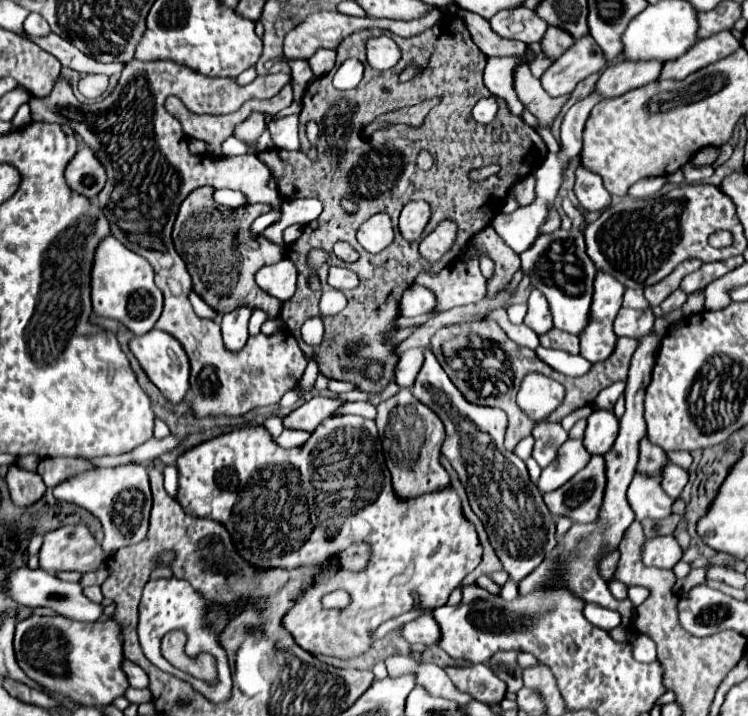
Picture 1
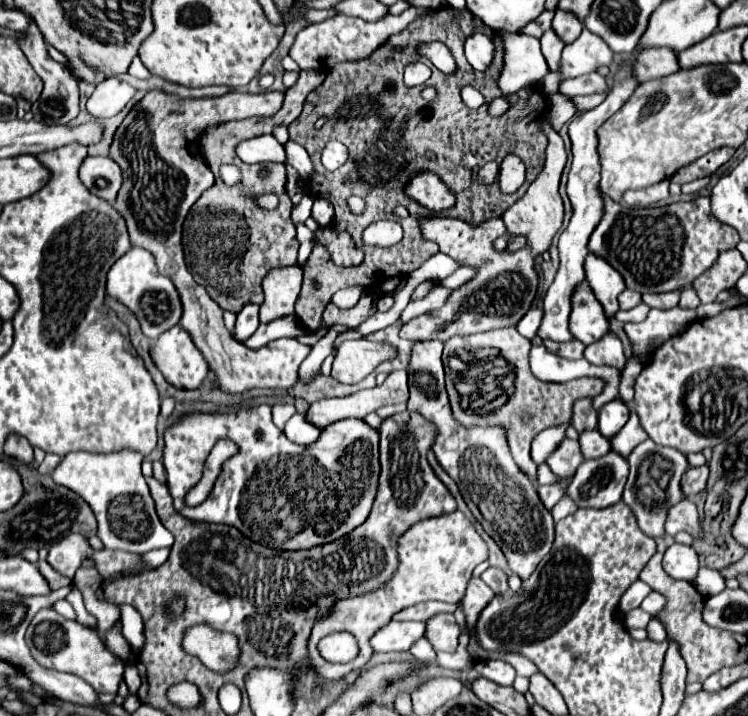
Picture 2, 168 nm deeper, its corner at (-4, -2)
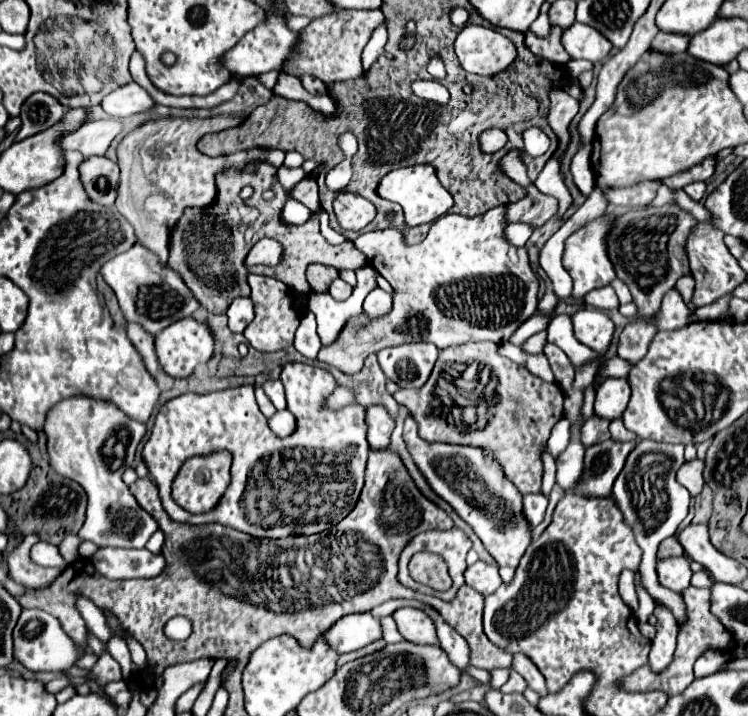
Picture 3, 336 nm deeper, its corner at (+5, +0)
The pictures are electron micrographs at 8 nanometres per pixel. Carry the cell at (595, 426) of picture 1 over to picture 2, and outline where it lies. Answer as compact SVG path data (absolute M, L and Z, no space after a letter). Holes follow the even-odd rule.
M619 399L609 401L599 409L599 431L605 439L613 439L629 419L629 409Z

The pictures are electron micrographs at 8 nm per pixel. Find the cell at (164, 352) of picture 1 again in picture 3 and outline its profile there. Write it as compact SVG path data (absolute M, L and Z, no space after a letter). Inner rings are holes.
M194 317L180 319L156 335L156 355L158 355L162 369L170 377L190 377L196 365L208 363L208 359L212 357L212 351L214 351L212 327Z

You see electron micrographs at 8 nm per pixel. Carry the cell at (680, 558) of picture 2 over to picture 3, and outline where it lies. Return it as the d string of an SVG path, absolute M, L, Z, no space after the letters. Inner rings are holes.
M670 557L664 561L658 561L656 565L658 569L658 577L660 583L674 591L674 593L682 593L690 587L690 579L692 579L692 569L686 557Z

